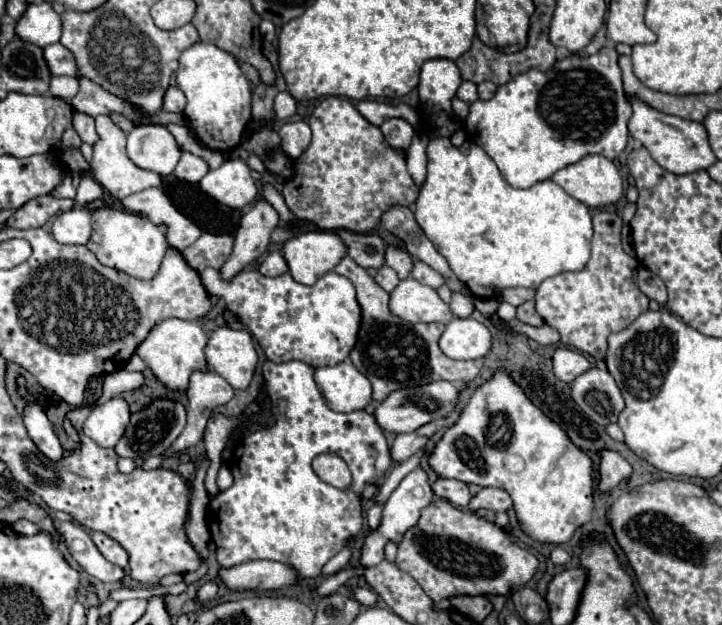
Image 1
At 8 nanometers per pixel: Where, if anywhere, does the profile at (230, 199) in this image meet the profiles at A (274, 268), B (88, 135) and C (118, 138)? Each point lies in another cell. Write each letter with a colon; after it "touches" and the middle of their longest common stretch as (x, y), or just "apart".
A: apart
B: apart
C: apart

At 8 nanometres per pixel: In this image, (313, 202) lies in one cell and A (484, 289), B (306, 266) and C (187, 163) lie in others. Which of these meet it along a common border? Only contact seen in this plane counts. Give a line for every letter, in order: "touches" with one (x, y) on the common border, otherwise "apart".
A: touches (417, 197)
B: touches (328, 230)
C: apart

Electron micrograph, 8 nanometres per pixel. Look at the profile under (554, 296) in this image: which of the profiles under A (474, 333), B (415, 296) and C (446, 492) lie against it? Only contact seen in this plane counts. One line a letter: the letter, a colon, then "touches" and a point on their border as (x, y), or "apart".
A: apart
B: apart
C: apart

